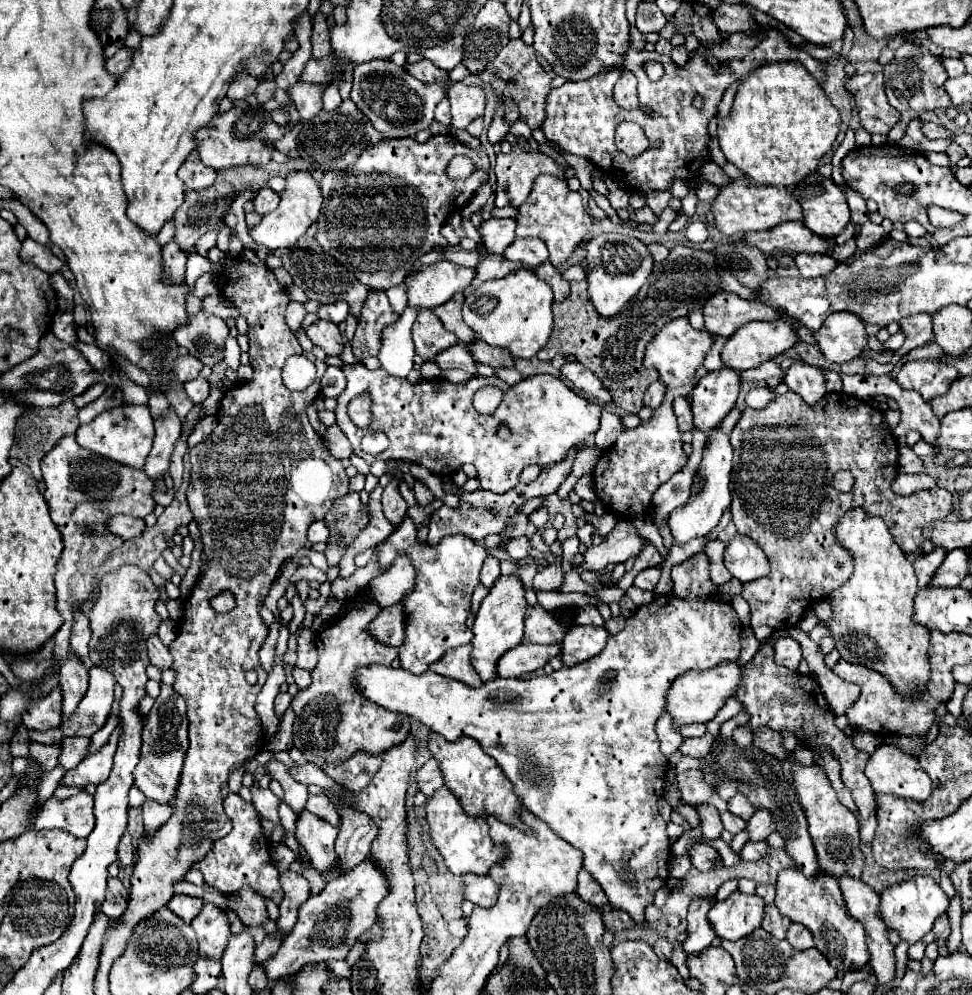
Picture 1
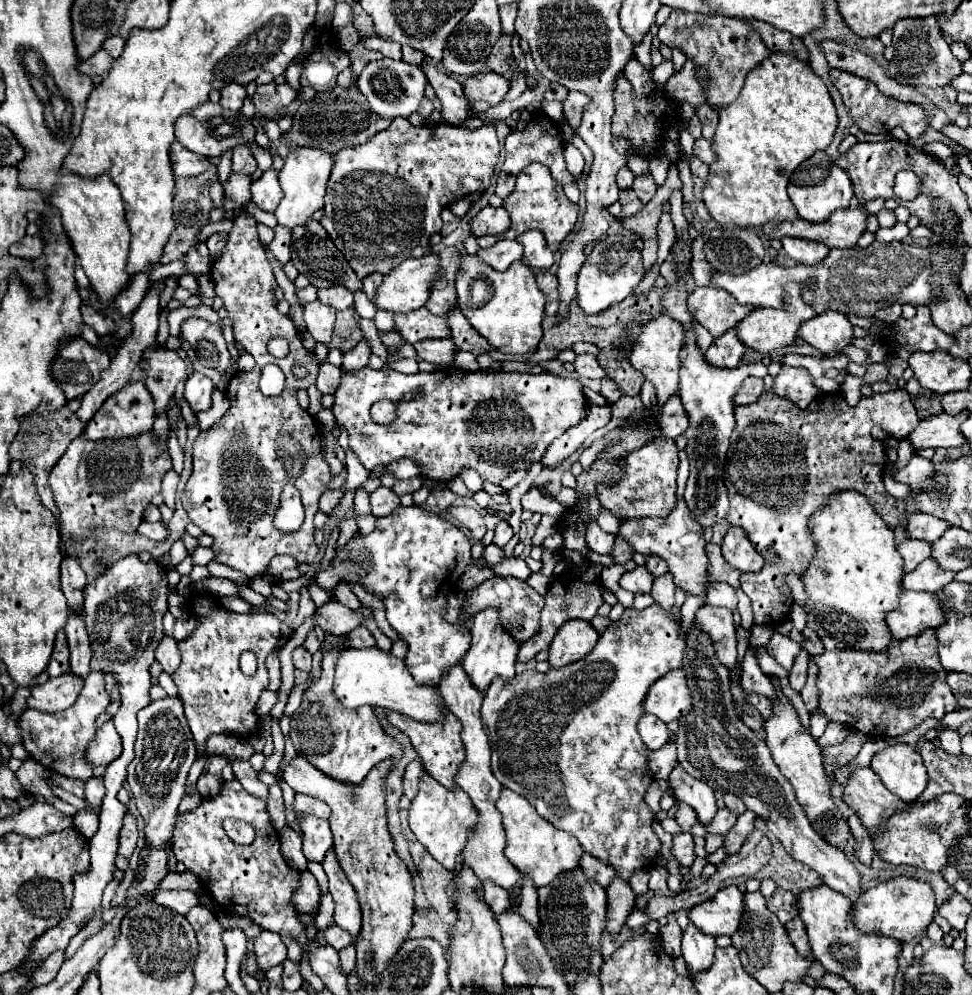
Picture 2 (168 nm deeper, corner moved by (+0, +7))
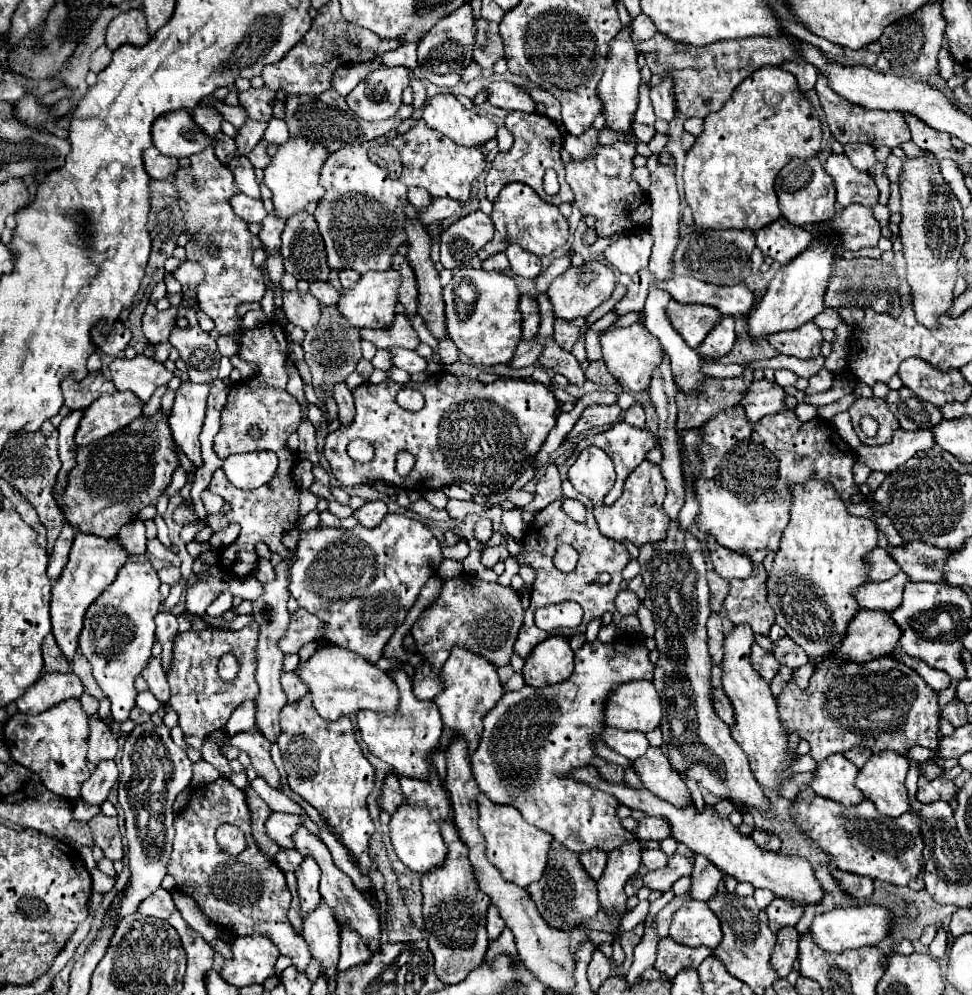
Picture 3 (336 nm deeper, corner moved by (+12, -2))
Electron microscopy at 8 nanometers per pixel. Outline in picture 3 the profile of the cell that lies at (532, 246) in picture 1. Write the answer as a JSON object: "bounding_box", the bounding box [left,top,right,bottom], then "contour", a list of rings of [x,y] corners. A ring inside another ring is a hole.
{"bounding_box":[505,245,543,279],"contour":[[[509,245],[509,249],[505,251],[507,253],[507,259],[511,263],[511,271],[515,275],[521,275],[521,277],[527,277],[527,279],[533,279],[537,277],[543,267],[541,267],[541,257],[521,249],[519,245]]]}

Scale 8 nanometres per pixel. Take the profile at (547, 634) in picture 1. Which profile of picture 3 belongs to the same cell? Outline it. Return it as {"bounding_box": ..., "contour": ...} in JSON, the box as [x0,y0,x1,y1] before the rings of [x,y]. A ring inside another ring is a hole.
{"bounding_box":[411,577,523,673],"contour":[[[477,577],[447,579],[441,587],[441,595],[421,613],[411,633],[415,637],[417,651],[425,655],[433,673],[441,673],[441,667],[449,659],[453,647],[463,647],[485,657],[495,667],[503,667],[509,663],[513,653],[523,613],[521,595],[513,589],[505,589],[499,583],[487,583]]]}

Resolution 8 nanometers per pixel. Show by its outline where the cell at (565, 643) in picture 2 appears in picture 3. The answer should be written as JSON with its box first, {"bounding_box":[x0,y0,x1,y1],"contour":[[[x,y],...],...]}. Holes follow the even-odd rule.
{"bounding_box":[523,637,573,687],"contour":[[[549,637],[525,657],[523,679],[529,687],[545,687],[563,683],[573,671],[573,651],[565,637]]]}

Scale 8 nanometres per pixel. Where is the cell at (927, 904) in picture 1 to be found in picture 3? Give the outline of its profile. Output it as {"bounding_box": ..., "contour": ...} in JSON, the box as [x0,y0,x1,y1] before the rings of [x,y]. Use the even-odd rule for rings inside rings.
{"bounding_box":[809,905,891,953],"contour":[[[845,905],[845,907],[837,907],[829,913],[821,913],[815,915],[809,933],[815,941],[817,947],[821,947],[823,951],[829,953],[841,953],[847,949],[859,949],[865,945],[877,945],[879,941],[883,941],[889,935],[889,923],[891,923],[891,915],[875,905],[867,905],[867,907],[859,907],[859,905]]]}

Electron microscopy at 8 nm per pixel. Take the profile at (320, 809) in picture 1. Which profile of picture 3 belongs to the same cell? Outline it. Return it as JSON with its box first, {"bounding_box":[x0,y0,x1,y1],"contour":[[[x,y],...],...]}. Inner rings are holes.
{"bounding_box":[265,813,303,849],"contour":[[[271,813],[271,817],[265,823],[267,835],[281,845],[283,849],[291,849],[293,841],[293,829],[297,829],[297,825],[303,825],[303,819],[299,815],[287,815],[287,813]]]}

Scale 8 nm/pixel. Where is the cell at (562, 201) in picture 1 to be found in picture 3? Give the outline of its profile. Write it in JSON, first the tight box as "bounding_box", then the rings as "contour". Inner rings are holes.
{"bounding_box":[477,183,569,261],"contour":[[[509,183],[505,185],[505,189],[501,189],[499,197],[493,203],[491,219],[495,225],[495,237],[477,253],[481,261],[485,261],[489,255],[501,253],[511,243],[517,243],[525,251],[535,253],[539,257],[549,255],[549,251],[541,251],[541,249],[551,249],[553,253],[557,247],[561,247],[567,241],[569,235],[567,219],[559,213],[559,209],[555,205],[545,203],[537,193],[533,193],[533,189],[521,183]]]}

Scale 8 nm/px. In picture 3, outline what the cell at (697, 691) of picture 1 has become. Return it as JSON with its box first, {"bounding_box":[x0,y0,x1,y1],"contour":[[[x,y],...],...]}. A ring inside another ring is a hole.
{"bounding_box":[605,681,661,731],"contour":[[[629,681],[611,691],[605,701],[605,725],[633,731],[653,731],[661,723],[661,699],[651,681]]]}

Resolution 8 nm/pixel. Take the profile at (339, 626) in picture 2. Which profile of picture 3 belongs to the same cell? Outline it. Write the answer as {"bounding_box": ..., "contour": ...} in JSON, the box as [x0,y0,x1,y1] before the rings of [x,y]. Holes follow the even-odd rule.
{"bounding_box":[277,609,321,655],"contour":[[[297,609],[291,613],[289,627],[285,635],[277,641],[277,647],[283,651],[283,655],[297,653],[303,643],[319,641],[321,639],[321,621],[313,617],[311,613],[305,613],[305,609]]]}

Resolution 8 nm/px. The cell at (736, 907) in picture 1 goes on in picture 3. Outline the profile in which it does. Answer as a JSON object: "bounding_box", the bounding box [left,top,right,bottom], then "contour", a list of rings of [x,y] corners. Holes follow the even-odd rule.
{"bounding_box":[669,901,721,947],"contour":[[[687,901],[673,913],[669,937],[687,947],[715,947],[721,943],[721,929],[715,913],[703,901]]]}

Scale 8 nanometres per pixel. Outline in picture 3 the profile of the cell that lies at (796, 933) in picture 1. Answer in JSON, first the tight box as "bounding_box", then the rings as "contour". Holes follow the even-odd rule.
{"bounding_box":[771,927,799,977],"contour":[[[785,927],[777,933],[777,945],[771,953],[771,967],[779,977],[787,977],[797,959],[799,933],[795,927]]]}

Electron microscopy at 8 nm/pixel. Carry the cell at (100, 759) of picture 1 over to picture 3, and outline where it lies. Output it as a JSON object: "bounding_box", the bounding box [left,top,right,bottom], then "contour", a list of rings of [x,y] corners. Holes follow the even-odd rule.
{"bounding_box":[87,715,119,765],"contour":[[[97,715],[89,717],[89,727],[91,727],[91,735],[89,735],[87,759],[95,765],[99,761],[113,759],[119,749],[119,733],[107,721],[99,719]]]}

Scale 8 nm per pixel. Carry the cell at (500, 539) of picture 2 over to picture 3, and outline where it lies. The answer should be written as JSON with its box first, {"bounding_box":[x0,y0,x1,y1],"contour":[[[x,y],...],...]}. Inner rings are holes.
{"bounding_box":[475,519,493,543],"contour":[[[479,519],[475,525],[475,539],[479,539],[479,543],[487,543],[491,539],[493,531],[491,531],[491,521],[489,519]]]}

